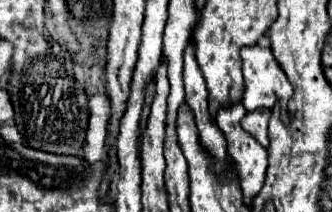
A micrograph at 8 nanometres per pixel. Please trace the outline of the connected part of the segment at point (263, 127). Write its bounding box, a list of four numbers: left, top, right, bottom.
[241,109,271,147]

